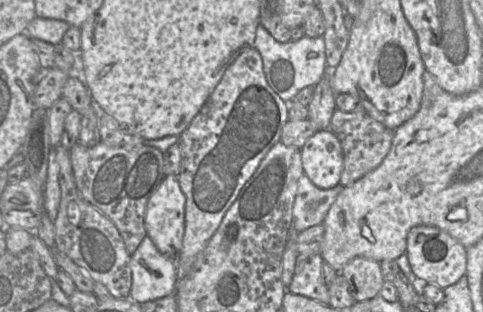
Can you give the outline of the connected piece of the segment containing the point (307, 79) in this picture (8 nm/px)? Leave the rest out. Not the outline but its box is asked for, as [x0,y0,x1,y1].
[254,24,327,103]

